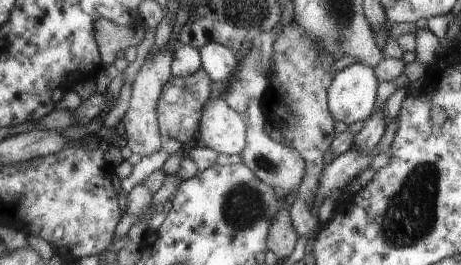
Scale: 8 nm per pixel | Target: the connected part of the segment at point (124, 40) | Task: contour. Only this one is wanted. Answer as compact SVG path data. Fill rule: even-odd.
M105 16L95 22L95 36L105 67L114 63L119 51L124 51L131 45L141 47L148 38L144 27L131 24L120 25Z

